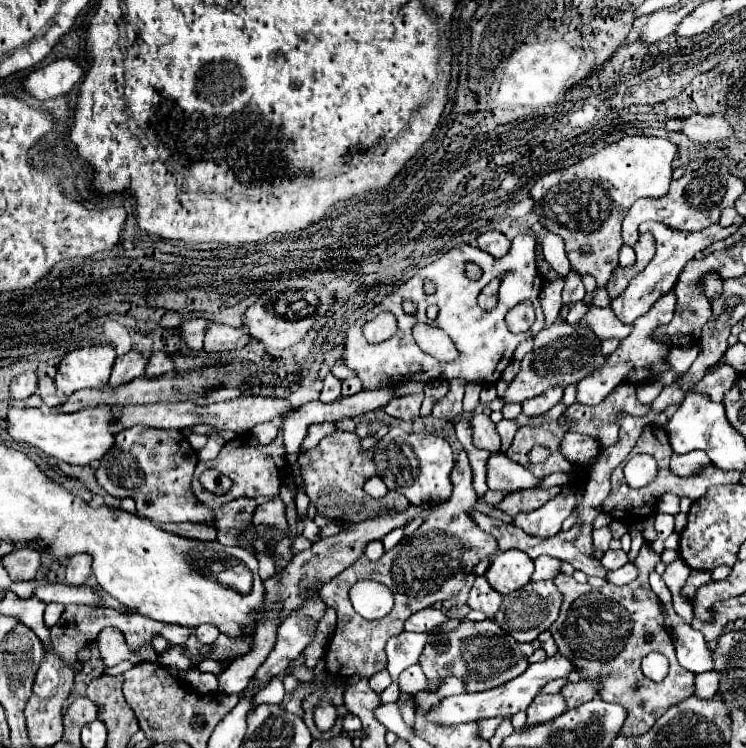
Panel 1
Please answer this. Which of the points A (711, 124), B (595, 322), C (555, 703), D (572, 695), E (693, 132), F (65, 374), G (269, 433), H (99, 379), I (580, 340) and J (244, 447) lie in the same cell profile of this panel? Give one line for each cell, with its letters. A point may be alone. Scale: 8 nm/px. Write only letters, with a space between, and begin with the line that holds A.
A E
B
C
D
F H
G
I
J

